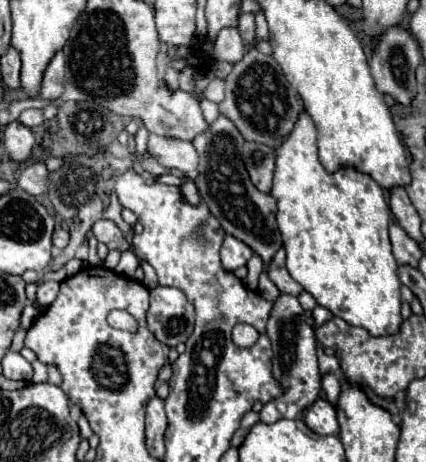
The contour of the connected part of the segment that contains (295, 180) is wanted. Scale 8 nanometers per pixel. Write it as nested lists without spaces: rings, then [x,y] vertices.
[[[303,111],[299,115],[295,127],[291,129],[291,133],[287,135],[287,139],[281,143],[281,147],[275,153],[277,153],[277,157],[275,157],[275,177],[273,177],[273,191],[271,191],[271,195],[277,201],[277,227],[281,231],[283,247],[287,251],[287,271],[289,271],[289,275],[299,285],[303,285],[303,289],[309,291],[319,305],[327,307],[335,317],[345,319],[349,325],[365,327],[371,335],[391,335],[391,333],[397,333],[399,325],[403,321],[401,313],[399,313],[399,307],[401,307],[399,287],[401,287],[401,283],[399,283],[399,277],[397,277],[397,261],[395,261],[395,257],[391,253],[391,243],[389,243],[389,235],[387,235],[391,211],[389,211],[389,205],[387,205],[385,191],[377,185],[377,181],[371,175],[361,173],[355,167],[343,167],[343,169],[339,169],[335,173],[327,173],[325,171],[325,167],[321,165],[321,161],[317,157],[317,133],[315,133],[315,125],[313,125],[313,121],[311,121],[311,117],[309,117],[307,111]]]

